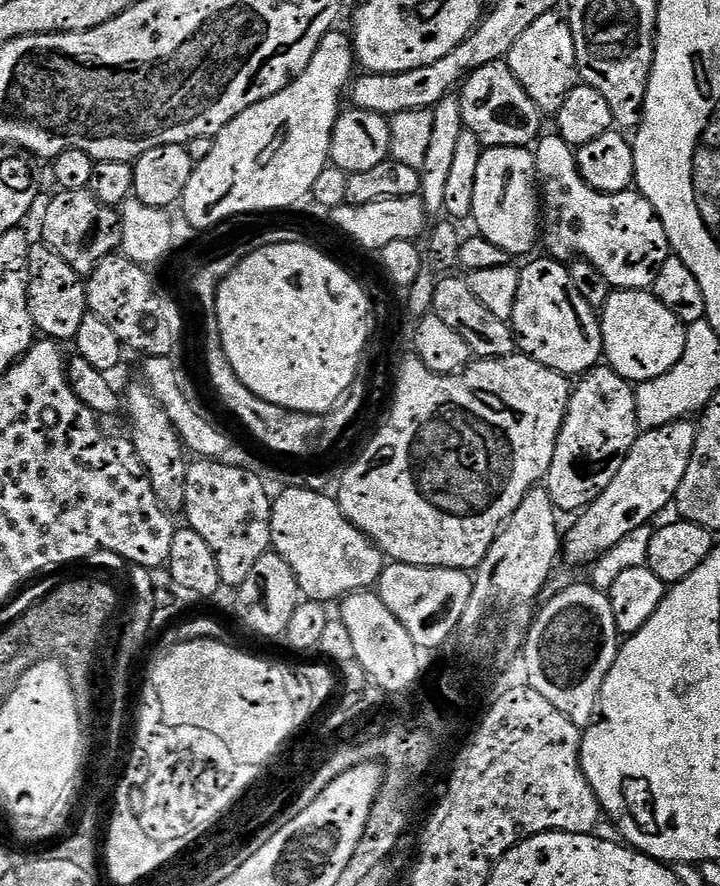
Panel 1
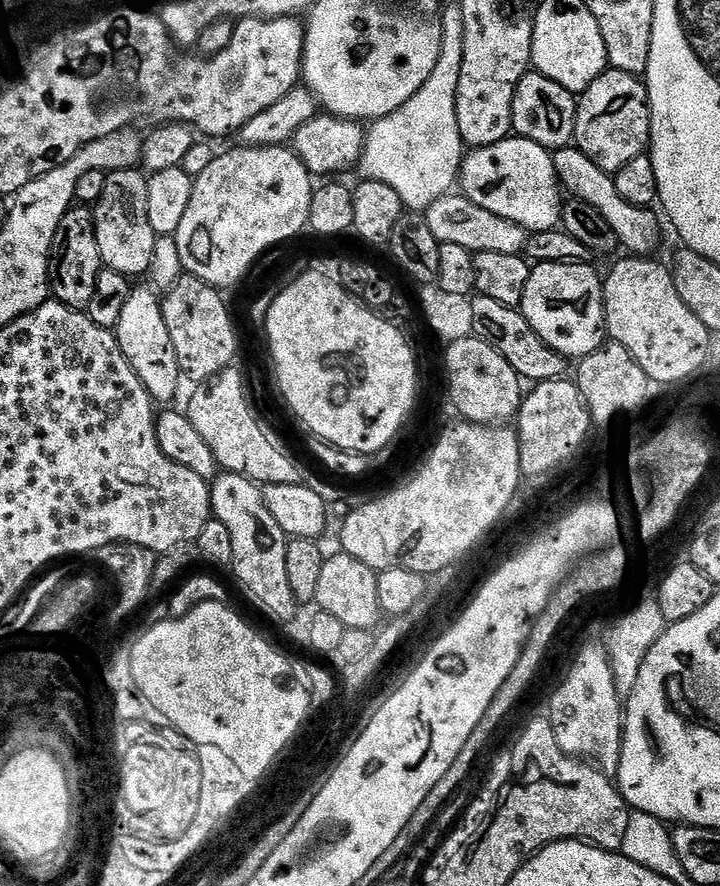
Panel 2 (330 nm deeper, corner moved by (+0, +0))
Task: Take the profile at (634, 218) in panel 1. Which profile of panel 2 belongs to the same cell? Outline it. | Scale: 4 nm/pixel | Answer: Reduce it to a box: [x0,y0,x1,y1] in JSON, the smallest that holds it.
[552,146,660,254]

